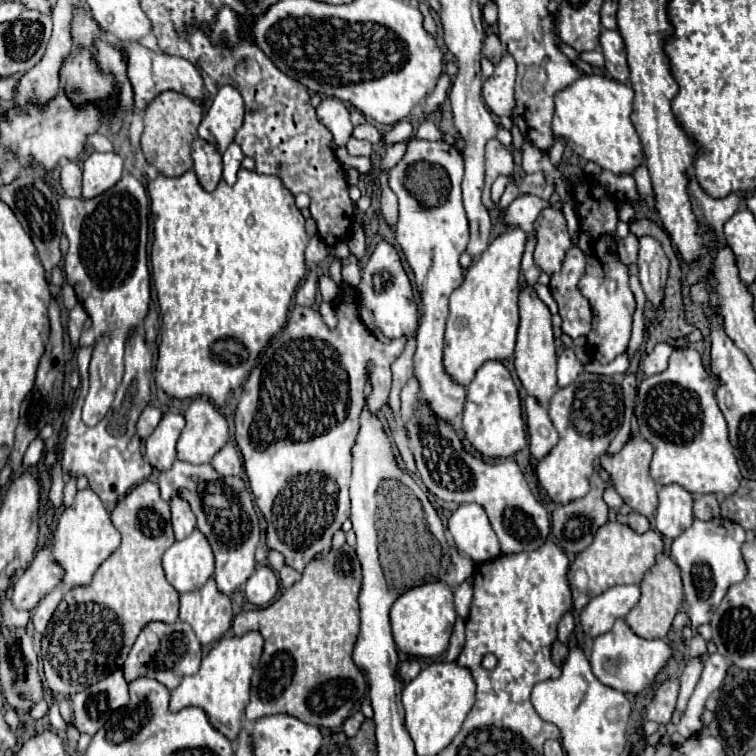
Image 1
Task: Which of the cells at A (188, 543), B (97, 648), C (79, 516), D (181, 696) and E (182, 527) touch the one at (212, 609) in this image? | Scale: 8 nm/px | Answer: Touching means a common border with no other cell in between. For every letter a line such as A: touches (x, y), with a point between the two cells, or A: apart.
A: touches (197, 588)
B: touches (179, 606)
C: apart
D: touches (216, 641)
E: apart

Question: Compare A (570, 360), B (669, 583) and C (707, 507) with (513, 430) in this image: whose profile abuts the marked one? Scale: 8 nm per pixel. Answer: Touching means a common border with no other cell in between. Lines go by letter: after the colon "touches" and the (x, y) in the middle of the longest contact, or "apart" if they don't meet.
A: apart
B: apart
C: apart

